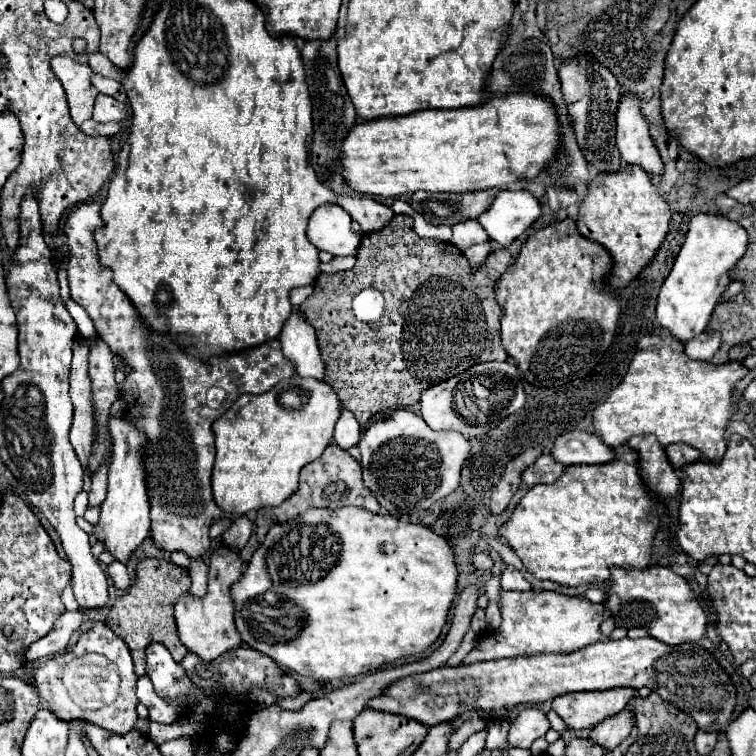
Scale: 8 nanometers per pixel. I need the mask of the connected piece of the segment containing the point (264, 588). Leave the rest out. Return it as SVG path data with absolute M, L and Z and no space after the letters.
M311 508L309 512L299 514L295 520L275 524L265 542L257 548L253 554L247 572L241 576L241 580L231 588L233 602L235 602L235 624L241 630L241 638L245 644L251 648L267 654L273 658L281 668L293 670L303 676L311 676L315 680L335 680L335 678L347 678L347 676L357 676L357 674L369 674L373 670L379 670L385 664L393 664L395 660L409 658L413 654L419 654L427 650L439 636L441 630L447 622L449 608L453 604L453 598L457 594L457 566L455 566L455 552L449 546L449 542L435 534L431 528L423 524L411 524L411 522L401 522L393 516L381 516L373 514L365 508Z

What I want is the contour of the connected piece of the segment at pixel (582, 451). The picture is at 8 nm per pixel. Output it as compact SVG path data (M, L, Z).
M573 430L561 434L551 450L553 458L565 466L571 464L607 464L615 458L615 450L605 446L597 434Z

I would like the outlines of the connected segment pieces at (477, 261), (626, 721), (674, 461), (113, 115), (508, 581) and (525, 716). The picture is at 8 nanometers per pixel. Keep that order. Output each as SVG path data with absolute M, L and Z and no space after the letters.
M485 242L485 244L477 244L477 246L469 246L463 254L467 256L469 264L473 266L473 270L479 270L483 264L485 264L485 258L489 256L491 252L491 246Z
M623 710L603 722L599 722L591 732L589 732L589 740L605 750L613 750L617 748L631 732L635 724L635 718L629 710Z
M677 442L677 444L669 444L665 446L665 452L669 456L669 462L675 470L691 464L691 462L697 462L700 459L700 452L691 448L689 444L683 444L683 442Z
M99 94L95 98L95 112L93 120L97 122L111 122L111 120L123 120L127 116L127 108L123 102L111 98L105 94Z
M507 566L501 574L501 586L505 590L531 590L531 584L523 578L523 574L515 566Z
M531 706L519 712L517 720L509 728L509 745L511 747L530 748L531 744L545 736L549 730L549 720L545 712Z

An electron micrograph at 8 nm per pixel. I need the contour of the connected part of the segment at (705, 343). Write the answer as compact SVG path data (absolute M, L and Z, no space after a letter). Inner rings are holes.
M715 332L715 334L699 334L697 338L691 338L687 344L683 344L685 346L685 352L687 352L687 356L689 358L697 358L697 360L711 360L711 356L719 350L719 346L721 346L721 338L719 338L719 334Z

